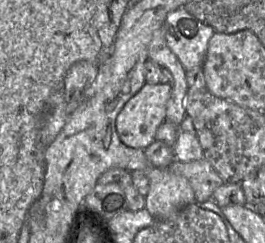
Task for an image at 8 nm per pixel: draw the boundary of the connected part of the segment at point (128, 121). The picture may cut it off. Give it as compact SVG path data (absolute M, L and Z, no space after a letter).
M147 84L132 96L116 117L116 131L127 147L144 150L155 141L156 131L165 122L170 84Z

